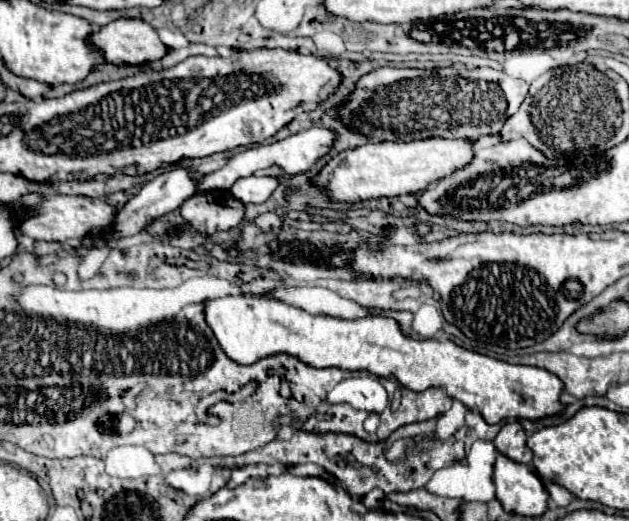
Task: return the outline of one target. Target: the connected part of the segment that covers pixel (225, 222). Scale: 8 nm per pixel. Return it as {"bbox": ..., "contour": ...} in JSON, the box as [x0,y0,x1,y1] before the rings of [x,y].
{"bbox":[180,191,244,235],"contour":[[[228,191],[196,193],[180,207],[180,215],[202,235],[238,227],[244,217],[244,205]]]}

